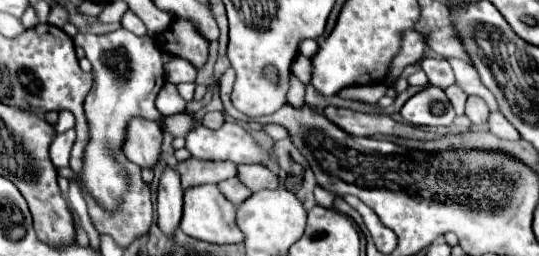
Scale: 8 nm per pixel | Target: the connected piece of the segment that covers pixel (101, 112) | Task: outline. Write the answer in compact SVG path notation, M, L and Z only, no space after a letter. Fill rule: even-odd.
M124 27L106 35L78 33L74 43L86 51L88 61L92 63L94 87L86 97L84 111L88 119L88 145L84 151L84 167L80 173L70 167L58 169L58 173L70 181L76 181L104 211L118 211L124 193L128 191L128 175L118 165L116 155L122 153L122 143L126 139L126 127L132 117L142 117L148 121L162 119L162 113L156 111L154 99L160 87L166 83L162 57L156 43L146 35L138 37Z

